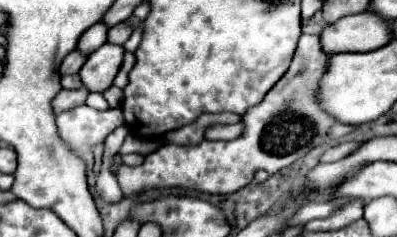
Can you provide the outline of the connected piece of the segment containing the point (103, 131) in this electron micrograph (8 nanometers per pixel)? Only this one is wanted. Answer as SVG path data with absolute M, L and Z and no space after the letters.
M83 104L57 116L59 138L75 152L103 144L105 138L121 124L125 124L121 108L109 108L101 112Z

